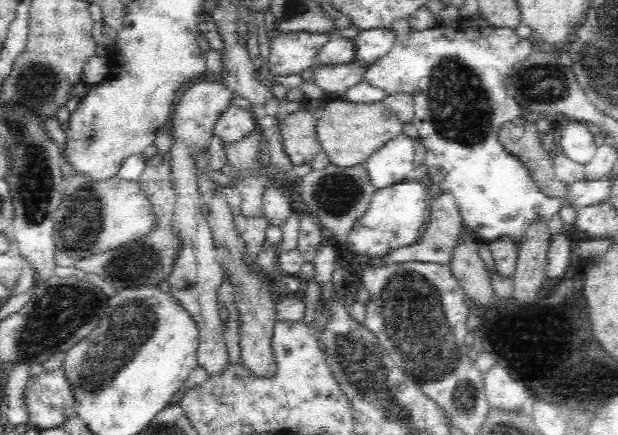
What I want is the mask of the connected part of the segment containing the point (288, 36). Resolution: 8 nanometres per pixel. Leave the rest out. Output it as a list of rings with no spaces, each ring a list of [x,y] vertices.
[[[291,32],[274,36],[265,69],[272,75],[300,74],[311,68],[313,58],[331,38],[329,32]]]

